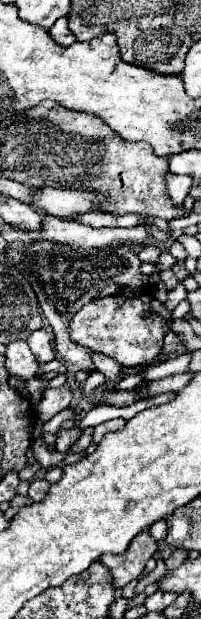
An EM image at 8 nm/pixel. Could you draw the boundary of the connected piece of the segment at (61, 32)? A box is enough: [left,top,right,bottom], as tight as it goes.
[49,17,75,47]

